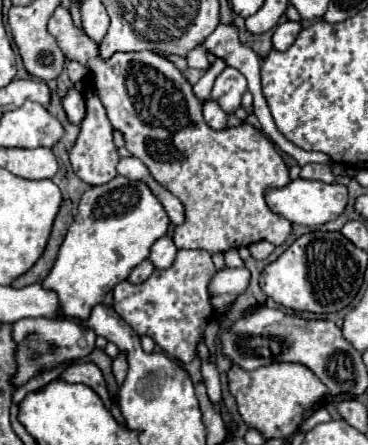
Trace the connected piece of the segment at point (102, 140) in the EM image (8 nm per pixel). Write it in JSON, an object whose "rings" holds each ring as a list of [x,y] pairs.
{"rings":[[[88,80],[88,86],[84,90],[84,98],[86,98],[86,118],[84,122],[80,124],[80,136],[70,152],[70,162],[72,162],[72,168],[74,172],[78,174],[78,178],[82,178],[84,182],[92,184],[92,186],[98,186],[98,184],[106,184],[110,182],[112,178],[116,178],[116,164],[120,160],[118,152],[116,152],[116,146],[112,142],[112,126],[108,122],[108,116],[106,116],[106,110],[100,102],[100,98],[96,96],[96,90],[92,88],[92,80]]]}

